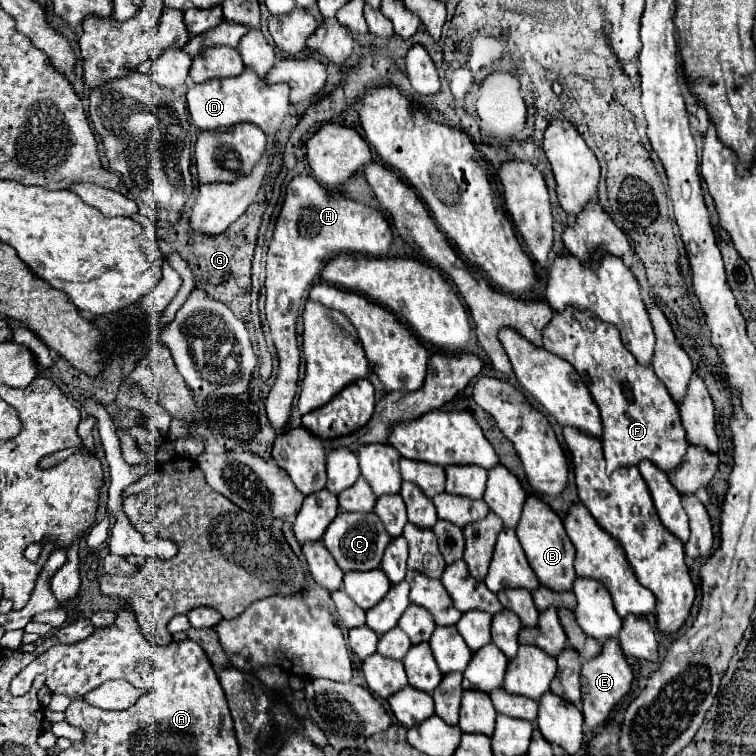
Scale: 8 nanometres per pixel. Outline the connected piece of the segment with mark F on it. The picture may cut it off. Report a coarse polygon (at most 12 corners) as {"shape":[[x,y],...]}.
{"shape":[[556,311],[544,349],[602,413],[606,471],[686,455],[652,365],[590,311]]}

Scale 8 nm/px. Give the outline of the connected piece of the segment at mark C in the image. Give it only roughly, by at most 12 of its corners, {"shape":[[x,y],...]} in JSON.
{"shape":[[338,513],[324,545],[342,571],[370,571],[386,539],[376,513]]}

